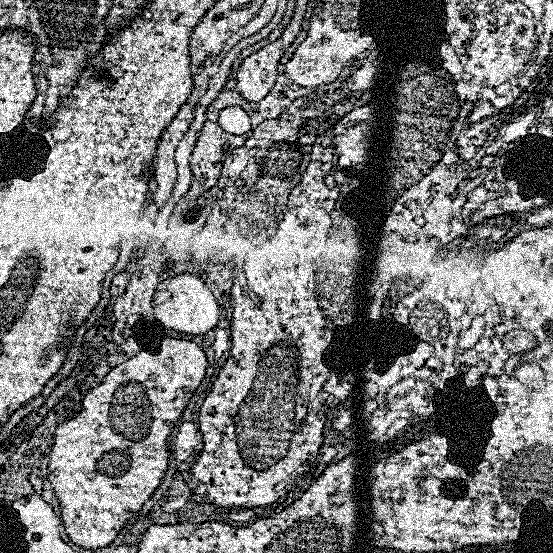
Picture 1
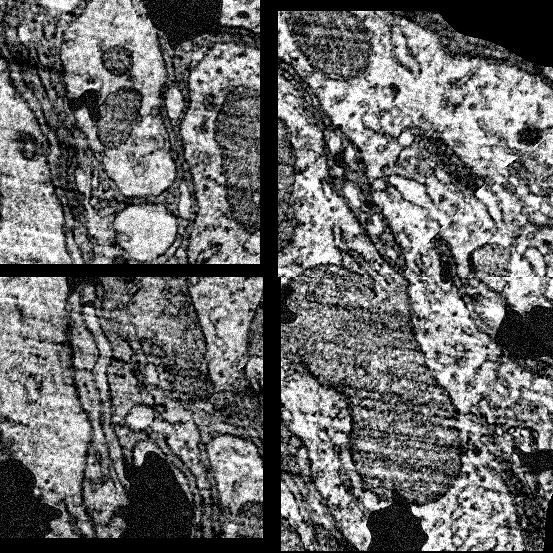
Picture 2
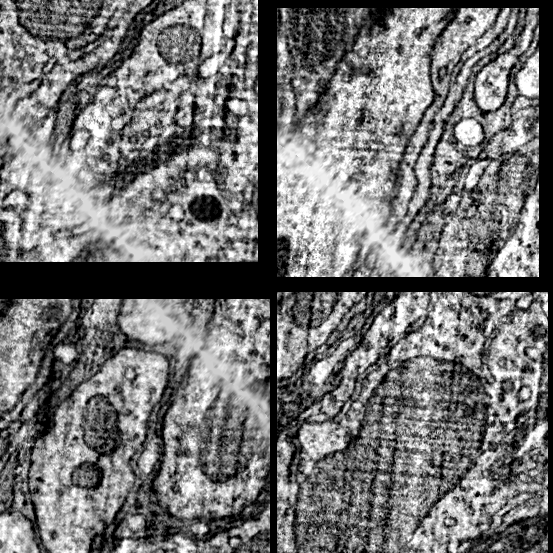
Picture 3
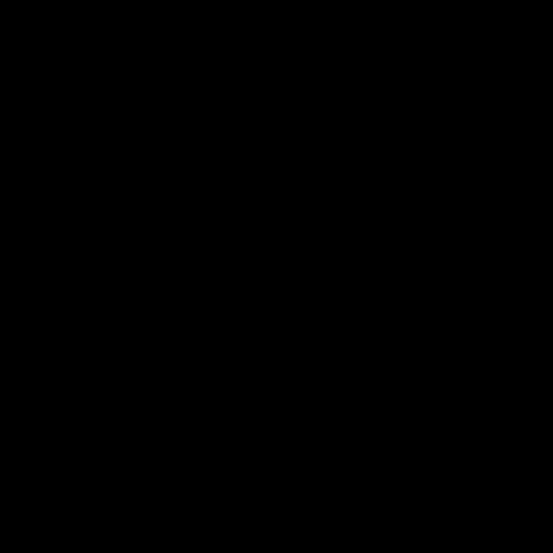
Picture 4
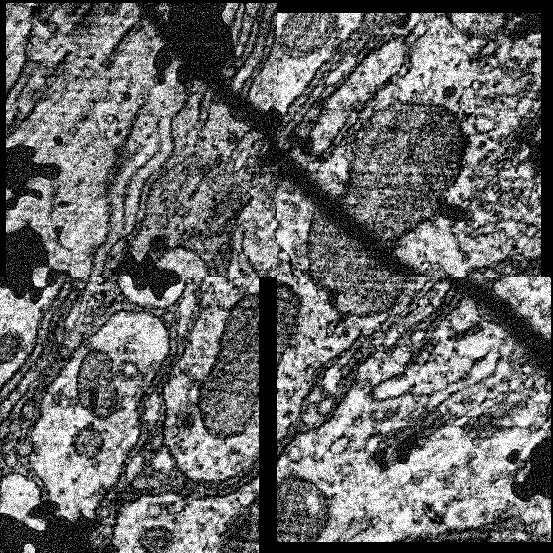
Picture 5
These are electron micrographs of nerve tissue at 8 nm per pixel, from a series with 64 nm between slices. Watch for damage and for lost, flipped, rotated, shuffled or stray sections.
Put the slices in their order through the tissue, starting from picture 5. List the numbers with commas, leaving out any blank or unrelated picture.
5, 2, 1, 3

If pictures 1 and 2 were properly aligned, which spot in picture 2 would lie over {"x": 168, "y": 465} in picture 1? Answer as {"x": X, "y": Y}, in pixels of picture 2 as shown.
{"x": 164, "y": 69}

